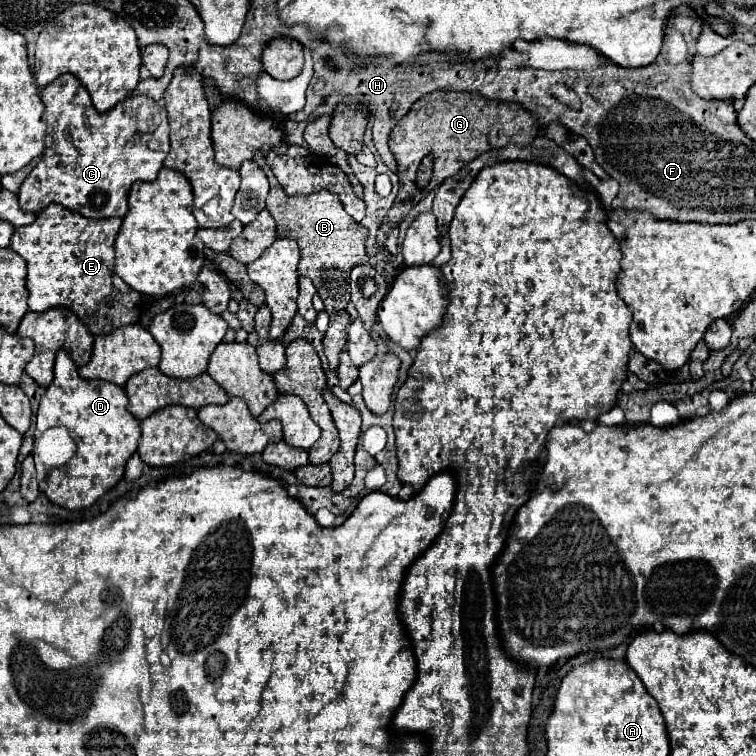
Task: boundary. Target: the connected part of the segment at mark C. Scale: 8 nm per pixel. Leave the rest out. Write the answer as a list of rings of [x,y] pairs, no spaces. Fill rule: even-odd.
[[[66,73],[56,77],[52,83],[48,83],[42,89],[42,103],[46,107],[44,111],[44,123],[46,123],[46,151],[40,159],[40,163],[30,171],[26,181],[22,183],[18,191],[18,201],[24,211],[38,213],[40,209],[48,207],[50,203],[60,203],[72,211],[78,211],[82,217],[88,219],[106,219],[106,217],[124,217],[128,211],[128,191],[134,181],[154,181],[158,171],[162,169],[162,163],[168,155],[170,143],[168,143],[168,119],[166,111],[162,109],[162,123],[152,133],[142,133],[140,141],[134,141],[132,137],[138,133],[136,129],[136,109],[132,107],[132,99],[120,101],[118,107],[106,113],[98,113],[92,109],[92,99],[86,91],[86,87],[80,83],[78,77]]]

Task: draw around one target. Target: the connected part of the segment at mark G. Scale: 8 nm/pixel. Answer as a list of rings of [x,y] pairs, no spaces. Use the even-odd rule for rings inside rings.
[[[434,91],[418,99],[412,109],[392,129],[390,147],[398,161],[400,177],[400,203],[418,203],[426,189],[416,187],[416,171],[426,155],[434,155],[432,187],[438,187],[446,177],[458,173],[464,163],[474,161],[488,149],[506,147],[510,141],[518,145],[530,145],[540,133],[538,119],[526,111],[520,103],[492,101],[480,93],[466,91]]]

